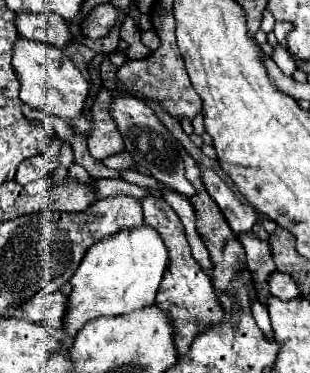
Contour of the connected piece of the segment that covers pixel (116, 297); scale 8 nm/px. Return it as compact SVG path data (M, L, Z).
M147 225L137 229L123 229L117 235L95 243L69 281L73 291L67 297L67 315L63 317L63 331L67 337L59 341L61 347L57 347L57 353L69 351L77 331L91 319L101 315L125 315L135 309L151 307L155 303L155 295L167 263L169 255L163 241L159 239L157 231Z

